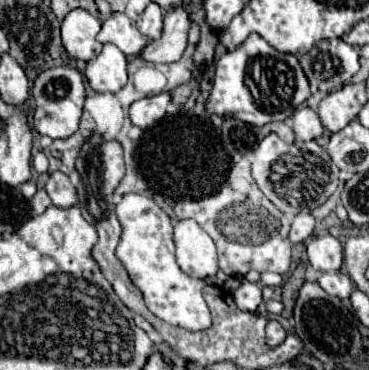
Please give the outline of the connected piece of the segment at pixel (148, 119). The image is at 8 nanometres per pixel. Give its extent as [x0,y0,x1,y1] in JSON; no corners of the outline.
[129,92,171,128]

